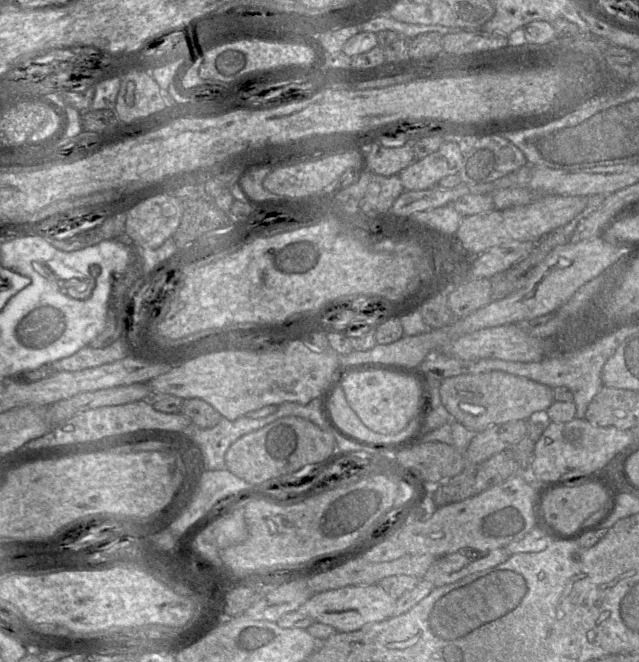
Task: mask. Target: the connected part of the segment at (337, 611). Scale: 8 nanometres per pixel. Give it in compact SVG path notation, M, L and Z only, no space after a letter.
M379 584L345 586L314 593L297 611L334 627L338 632L353 632L365 625L392 617L398 598L392 597Z

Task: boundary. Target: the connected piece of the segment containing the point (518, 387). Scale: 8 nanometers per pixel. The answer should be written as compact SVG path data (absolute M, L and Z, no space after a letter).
M500 371L446 378L440 385L440 398L454 420L475 432L483 431L492 425L527 420L530 416L545 414L554 402L551 387Z

